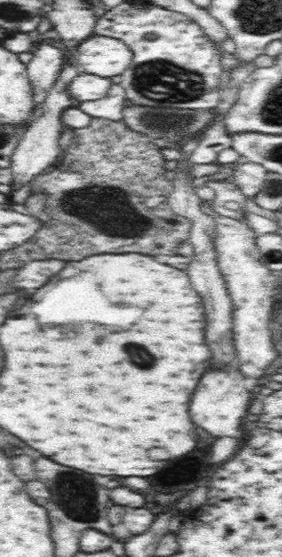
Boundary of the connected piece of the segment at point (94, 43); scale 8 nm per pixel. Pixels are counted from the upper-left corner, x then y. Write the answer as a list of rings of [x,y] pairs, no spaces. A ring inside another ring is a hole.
[[[91,35],[76,48],[82,73],[111,78],[121,75],[132,62],[132,52],[120,40]]]

